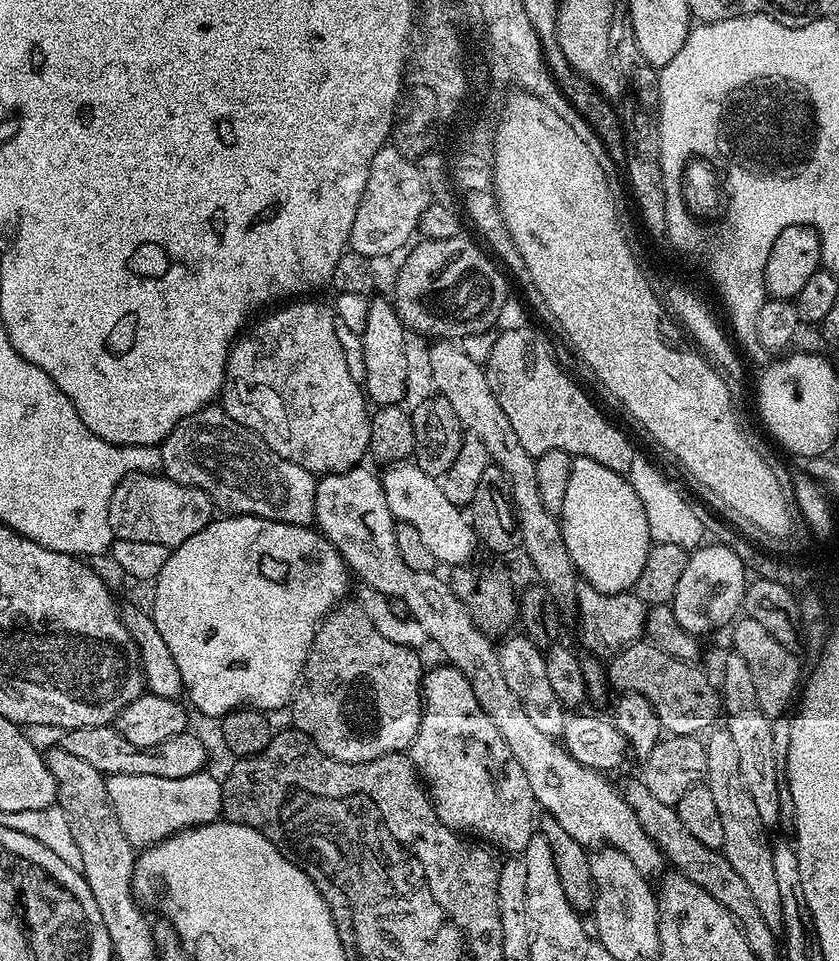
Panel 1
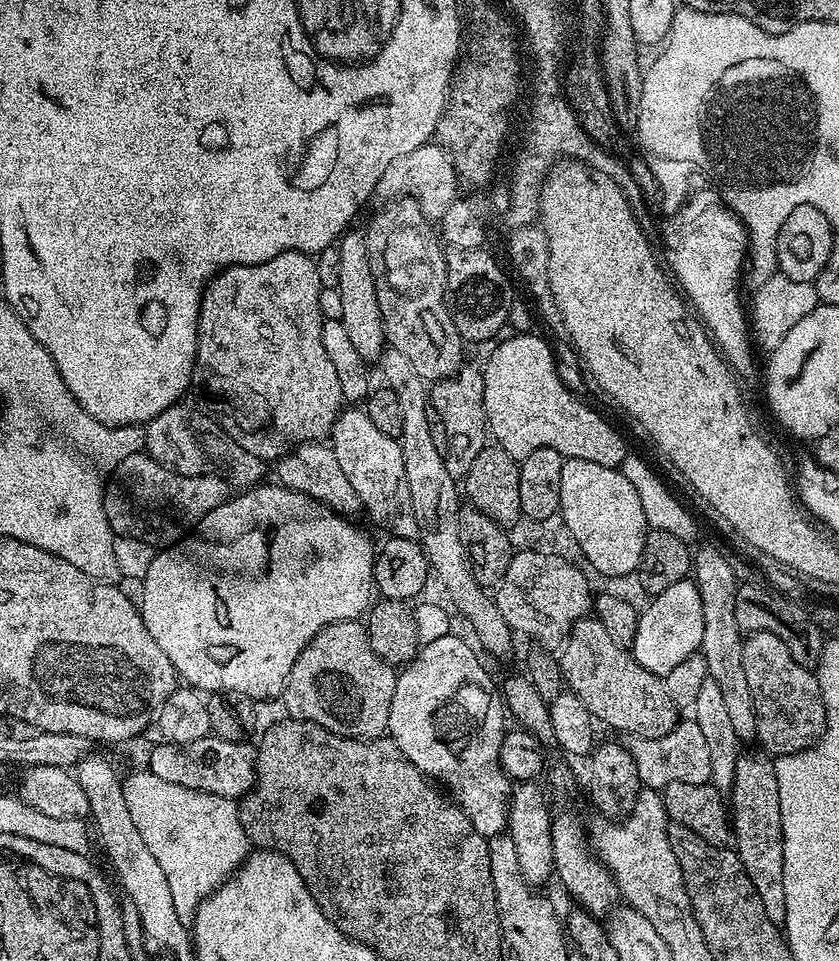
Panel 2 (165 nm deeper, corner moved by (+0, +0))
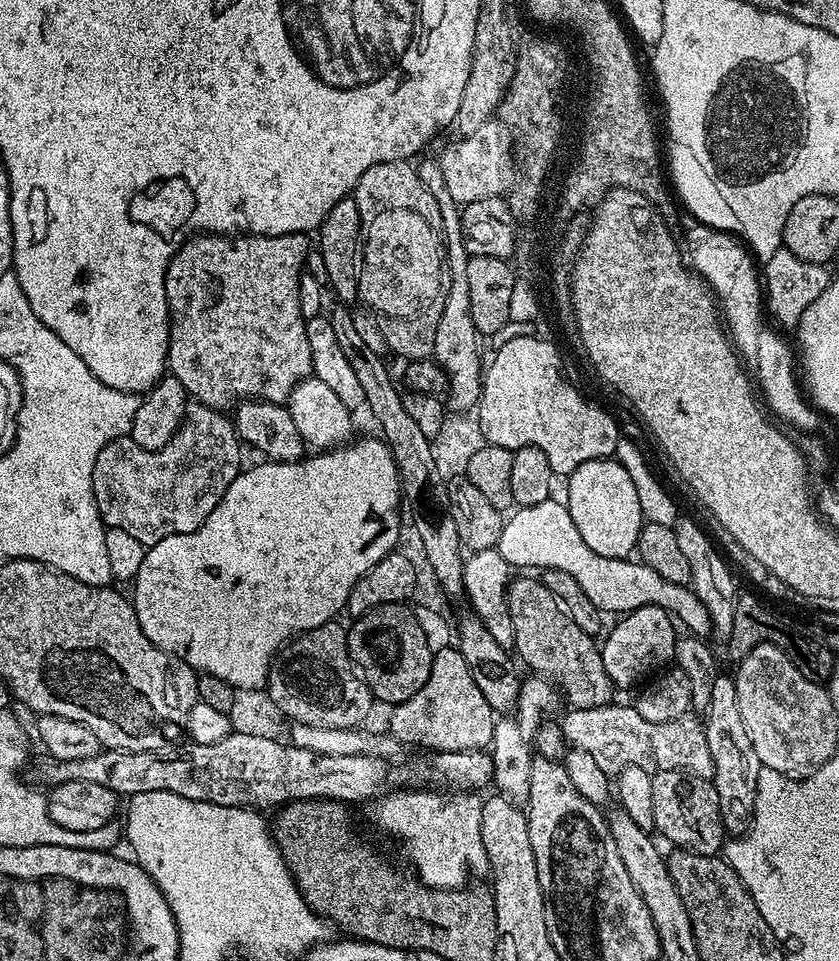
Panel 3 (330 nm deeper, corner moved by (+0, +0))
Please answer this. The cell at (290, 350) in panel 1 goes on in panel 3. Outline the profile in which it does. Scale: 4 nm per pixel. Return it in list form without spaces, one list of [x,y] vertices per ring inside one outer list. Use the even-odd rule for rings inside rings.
[[[303,232],[281,236],[197,234],[174,254],[164,279],[168,299],[166,368],[195,403],[217,410],[231,409],[242,400],[284,404],[299,380],[312,375],[306,321],[298,302],[300,277],[310,251],[308,240]]]

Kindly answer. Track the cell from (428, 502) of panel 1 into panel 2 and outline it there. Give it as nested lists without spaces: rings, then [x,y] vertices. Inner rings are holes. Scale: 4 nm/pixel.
[[[348,406],[336,417],[334,426],[330,433],[330,446],[334,450],[334,458],[342,465],[342,471],[346,474],[346,479],[350,481],[350,486],[354,486],[354,491],[358,493],[361,509],[376,524],[381,524],[385,528],[385,533],[401,536],[407,540],[419,537],[420,531],[414,518],[414,510],[410,502],[410,486],[406,482],[406,462],[402,462],[402,446],[399,439],[390,434],[382,434],[374,422],[370,422],[367,411],[360,406]]]

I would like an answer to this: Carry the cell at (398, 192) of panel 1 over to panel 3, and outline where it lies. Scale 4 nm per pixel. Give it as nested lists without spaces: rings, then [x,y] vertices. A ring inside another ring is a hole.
[[[500,127],[480,128],[480,132],[457,139],[457,144],[452,144],[444,153],[438,156],[440,169],[444,172],[446,180],[446,190],[450,190],[450,198],[458,206],[469,204],[470,202],[482,202],[482,198],[494,198],[495,196],[504,196],[505,193],[513,187],[514,181],[518,176],[518,169],[509,163],[508,147],[506,147],[506,135],[503,134]]]

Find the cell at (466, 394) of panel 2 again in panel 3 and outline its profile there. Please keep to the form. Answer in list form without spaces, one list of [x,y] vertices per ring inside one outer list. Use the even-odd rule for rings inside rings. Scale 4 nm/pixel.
[[[439,159],[424,160],[418,164],[422,178],[422,186],[434,194],[434,202],[438,202],[438,210],[444,223],[444,250],[446,253],[447,280],[444,293],[446,302],[442,306],[442,318],[438,318],[438,331],[434,334],[434,350],[432,356],[440,366],[440,371],[448,375],[447,403],[457,412],[475,409],[480,402],[480,385],[482,383],[482,360],[480,364],[481,337],[474,326],[474,318],[470,318],[470,285],[466,283],[466,266],[468,251],[462,238],[461,209],[450,198],[450,190],[446,190],[444,172],[440,169]]]

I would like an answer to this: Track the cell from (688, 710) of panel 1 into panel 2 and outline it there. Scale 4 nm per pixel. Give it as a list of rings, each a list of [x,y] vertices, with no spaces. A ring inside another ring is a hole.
[[[579,620],[562,647],[558,659],[567,691],[582,698],[593,721],[600,723],[601,720],[616,732],[629,732],[629,737],[642,740],[662,738],[662,734],[674,730],[678,723],[678,709],[666,694],[663,679],[641,666],[625,645],[614,642],[600,620]]]

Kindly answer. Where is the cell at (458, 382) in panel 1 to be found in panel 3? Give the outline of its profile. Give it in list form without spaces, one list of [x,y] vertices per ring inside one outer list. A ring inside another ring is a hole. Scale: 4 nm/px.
[[[408,160],[378,162],[358,178],[354,199],[359,206],[362,233],[362,263],[358,268],[358,300],[377,320],[382,338],[386,338],[388,352],[404,356],[405,361],[427,360],[434,350],[434,334],[438,318],[446,302],[446,253],[444,223],[434,202],[434,194],[422,186],[422,178]]]

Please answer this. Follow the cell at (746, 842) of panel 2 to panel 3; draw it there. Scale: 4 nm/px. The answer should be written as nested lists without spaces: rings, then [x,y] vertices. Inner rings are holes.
[[[717,675],[712,682],[710,702],[702,716],[706,742],[710,742],[710,758],[714,758],[714,774],[711,781],[718,790],[718,806],[722,814],[724,831],[743,834],[752,823],[754,798],[758,790],[758,774],[762,767],[758,754],[754,754],[754,742],[742,722],[742,710],[738,710],[738,690],[731,675]]]

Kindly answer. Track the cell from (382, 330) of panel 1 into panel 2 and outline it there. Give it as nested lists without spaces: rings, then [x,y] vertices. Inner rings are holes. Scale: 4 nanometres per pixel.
[[[349,230],[338,241],[338,286],[342,294],[342,318],[340,324],[346,326],[346,334],[358,354],[365,362],[379,361],[386,347],[386,337],[382,326],[382,310],[378,310],[378,290],[374,290],[374,278],[370,274],[370,258],[366,250],[363,231]]]

